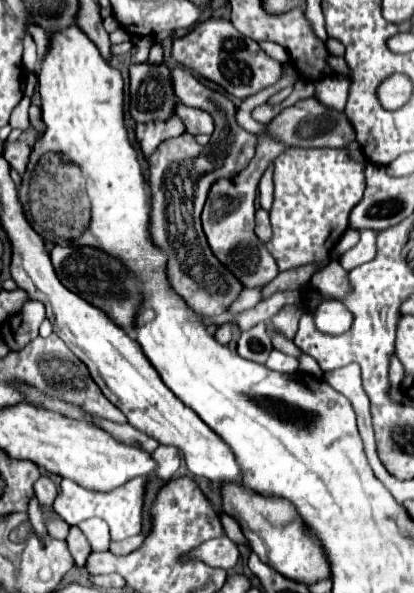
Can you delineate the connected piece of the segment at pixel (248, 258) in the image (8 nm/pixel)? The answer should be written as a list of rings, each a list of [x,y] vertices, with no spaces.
[[[269,138],[267,142],[263,142],[263,146],[257,148],[255,158],[247,166],[247,170],[243,170],[231,180],[217,180],[213,184],[203,208],[203,232],[207,236],[209,248],[219,258],[219,262],[233,272],[233,276],[243,284],[243,288],[265,286],[279,272],[273,256],[267,252],[265,244],[255,236],[253,228],[255,228],[255,194],[259,178],[267,168],[267,164],[285,150],[287,146],[277,140]]]

